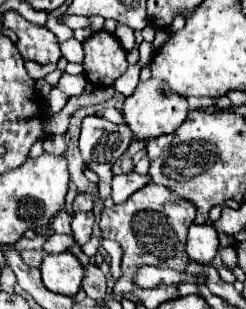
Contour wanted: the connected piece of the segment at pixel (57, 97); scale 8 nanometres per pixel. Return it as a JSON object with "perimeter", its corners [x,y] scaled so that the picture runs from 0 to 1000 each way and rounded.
{"perimeter":[[[228,282],[195,301],[195,333],[203,333],[203,346],[211,346],[211,366],[236,366],[236,359],[268,340],[268,327],[276,327],[276,307],[260,307],[260,301],[236,294]]]}

